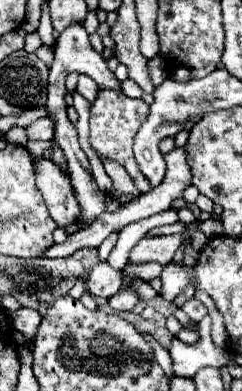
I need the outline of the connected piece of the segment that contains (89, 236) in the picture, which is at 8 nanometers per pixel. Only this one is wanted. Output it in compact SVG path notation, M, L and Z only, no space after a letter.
M174 148L174 150L170 150L168 154L164 154L164 158L166 158L166 176L164 176L164 180L162 180L156 188L152 188L150 192L138 196L136 200L130 200L130 202L126 202L126 204L120 204L120 208L118 208L116 212L106 212L106 214L102 214L102 218L98 218L98 222L96 222L92 228L86 228L84 232L82 232L82 230L74 232L64 244L54 244L54 246L50 246L48 252L46 252L46 256L48 256L48 258L54 258L54 256L56 256L56 258L62 258L62 256L70 256L72 252L76 252L78 248L84 248L84 246L94 246L94 248L98 248L104 238L108 238L112 232L122 230L126 224L138 222L138 220L142 220L142 218L150 218L152 214L158 214L158 212L162 212L162 210L168 210L168 208L172 206L172 202L178 200L178 198L182 198L182 192L192 184L192 172L190 172L190 166L186 164L186 148Z

